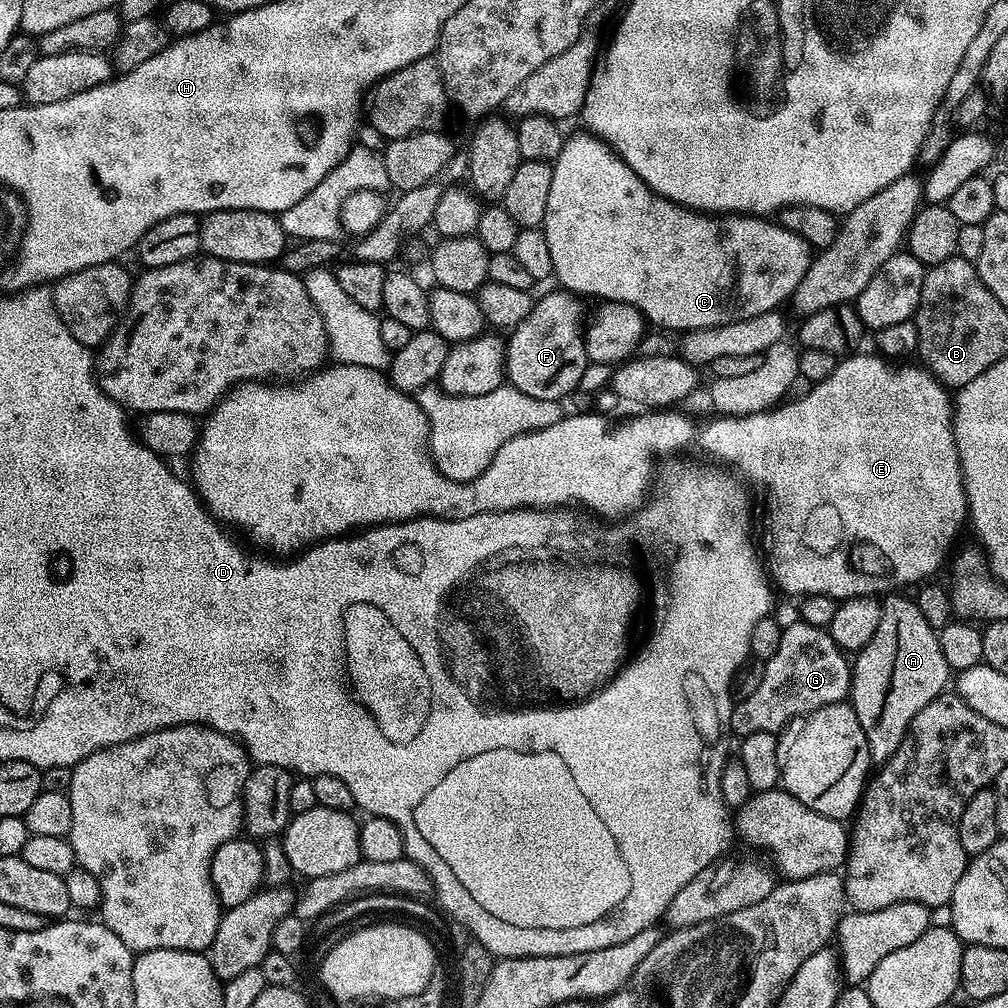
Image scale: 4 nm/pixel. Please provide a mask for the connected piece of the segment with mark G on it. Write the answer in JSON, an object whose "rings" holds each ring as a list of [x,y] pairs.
{"rings":[[[801,622],[784,629],[782,643],[778,645],[774,658],[764,661],[762,686],[758,686],[758,690],[750,694],[750,698],[735,701],[730,728],[731,731],[736,731],[737,737],[740,738],[763,732],[779,734],[794,718],[810,714],[822,706],[845,703],[849,699],[851,690],[852,669],[849,657],[841,652],[827,628],[810,626]]]}

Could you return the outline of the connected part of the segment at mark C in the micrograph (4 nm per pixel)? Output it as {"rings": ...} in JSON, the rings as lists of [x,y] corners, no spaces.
{"rings":[[[590,134],[584,136],[569,135],[562,146],[562,154],[552,164],[554,182],[550,182],[550,199],[546,202],[546,218],[542,230],[546,234],[546,243],[550,246],[550,262],[555,279],[560,279],[559,287],[567,290],[577,297],[597,296],[597,301],[613,300],[614,302],[626,302],[634,306],[644,315],[649,325],[657,324],[657,329],[665,333],[681,332],[687,334],[697,332],[703,328],[713,328],[729,324],[731,320],[745,320],[751,316],[757,316],[763,312],[774,312],[781,307],[780,303],[787,301],[796,291],[798,282],[802,282],[802,274],[806,274],[810,263],[810,249],[806,241],[798,238],[790,230],[786,230],[778,222],[771,224],[771,219],[747,214],[701,214],[684,208],[673,200],[667,200],[660,196],[626,162],[621,156],[617,156],[603,141]]]}

